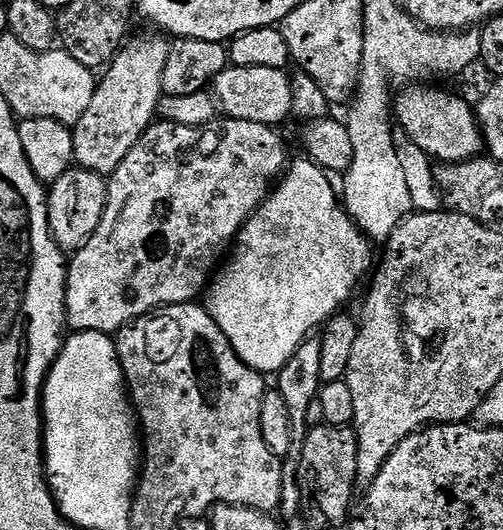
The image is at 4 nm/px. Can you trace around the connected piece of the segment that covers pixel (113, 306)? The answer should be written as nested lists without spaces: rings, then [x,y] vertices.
[[[163,119],[157,120],[149,125],[148,130],[142,134],[136,146],[130,151],[130,155],[126,155],[126,159],[122,159],[120,166],[112,172],[110,180],[107,182],[108,198],[105,201],[105,211],[101,222],[98,223],[97,229],[93,234],[90,234],[81,248],[71,254],[70,260],[67,262],[68,282],[66,283],[64,316],[69,330],[78,333],[94,331],[112,335],[132,321],[137,321],[139,317],[144,317],[163,306],[186,305],[195,302],[199,298],[196,296],[203,289],[205,292],[209,288],[210,282],[217,272],[216,260],[220,256],[223,258],[229,252],[230,246],[240,233],[240,228],[248,222],[252,212],[268,198],[274,182],[286,168],[284,141],[276,134],[278,132],[273,126],[231,119],[220,120],[213,119],[206,125],[183,125]]]

